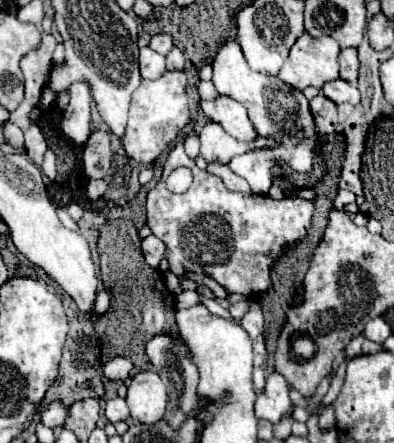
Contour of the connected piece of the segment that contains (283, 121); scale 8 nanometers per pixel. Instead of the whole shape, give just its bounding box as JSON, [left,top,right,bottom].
[213,41,319,195]

